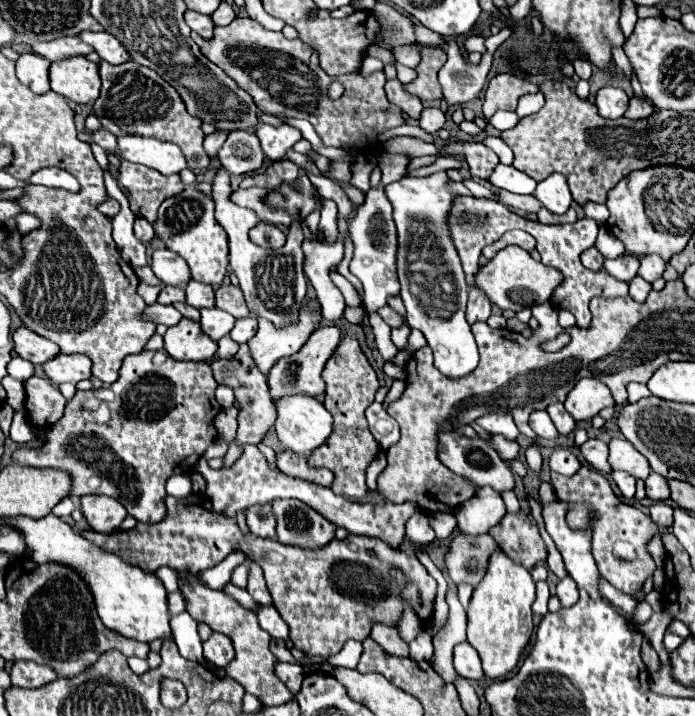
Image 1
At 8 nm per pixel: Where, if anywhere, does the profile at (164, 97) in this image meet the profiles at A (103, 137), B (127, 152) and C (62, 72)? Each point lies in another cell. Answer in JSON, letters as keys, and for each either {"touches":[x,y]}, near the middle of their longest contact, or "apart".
{"A":{"touches":[109,131]},"B":{"touches":[160,141]},"C":{"touches":[100,86]}}

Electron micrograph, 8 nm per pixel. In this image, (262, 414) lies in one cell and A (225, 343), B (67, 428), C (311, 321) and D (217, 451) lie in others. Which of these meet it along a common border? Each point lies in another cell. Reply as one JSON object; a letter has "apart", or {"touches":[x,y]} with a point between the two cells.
{"A":{"touches":[231,357]},"B":{"touches":[214,376]},"C":{"touches":[254,361]},"D":{"touches":[226,451]}}

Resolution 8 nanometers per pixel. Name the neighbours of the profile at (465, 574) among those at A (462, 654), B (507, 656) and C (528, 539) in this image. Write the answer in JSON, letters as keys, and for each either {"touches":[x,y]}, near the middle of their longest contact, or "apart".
{"A":"apart","B":{"touches":[486,568]},"C":{"touches":[494,540]}}

